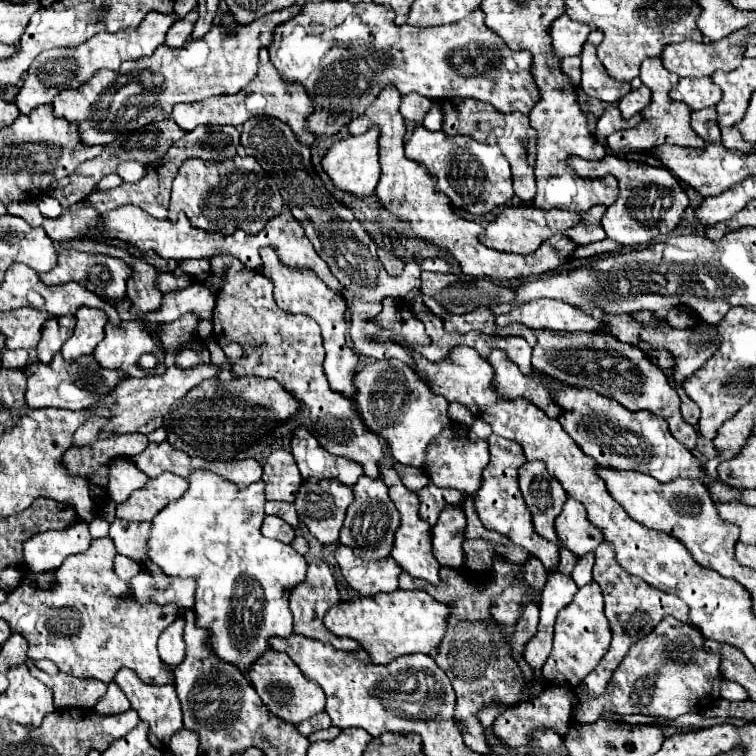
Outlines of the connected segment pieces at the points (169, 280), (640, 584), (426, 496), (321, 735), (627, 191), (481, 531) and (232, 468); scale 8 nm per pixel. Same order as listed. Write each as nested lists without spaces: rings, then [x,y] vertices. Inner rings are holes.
[[[162,272],[160,278],[158,278],[158,286],[162,292],[170,292],[170,290],[176,290],[176,288],[184,288],[192,282],[190,276],[180,276],[180,278],[174,278],[170,272]]]
[[[602,542],[594,551],[595,565],[594,580],[600,584],[602,588],[602,596],[604,596],[604,614],[610,622],[610,630],[612,630],[612,642],[608,652],[604,654],[604,658],[600,660],[600,664],[592,670],[592,674],[588,674],[578,686],[586,692],[588,698],[598,698],[600,694],[604,694],[616,666],[624,660],[624,656],[628,654],[630,646],[636,644],[640,638],[644,638],[648,632],[652,632],[652,628],[666,616],[674,616],[680,622],[688,622],[688,606],[676,596],[676,594],[668,594],[662,590],[656,590],[654,586],[648,586],[642,578],[636,578],[628,572],[624,572],[616,561],[616,554],[613,547],[606,542]]]
[[[428,482],[428,486],[424,490],[418,492],[420,496],[420,518],[430,522],[430,526],[436,524],[440,512],[444,506],[448,504],[456,504],[456,502],[462,502],[462,494],[458,490],[446,490],[446,488],[438,488],[434,486],[432,482]]]
[[[330,726],[330,728],[326,728],[326,730],[318,730],[316,734],[310,734],[308,740],[310,740],[310,742],[316,742],[318,740],[330,741],[334,740],[338,734],[340,734],[340,730],[334,728],[334,726]]]
[[[607,154],[600,162],[588,162],[588,160],[572,156],[568,158],[568,164],[582,178],[592,178],[592,176],[596,178],[596,176],[607,174],[617,178],[618,200],[612,206],[608,206],[602,218],[602,228],[606,230],[608,238],[624,246],[646,244],[656,236],[672,232],[684,218],[684,210],[690,204],[680,180],[676,180],[674,174],[668,172],[666,168],[656,168],[646,162],[636,162],[636,160],[627,160],[615,155],[610,156],[610,154]]]
[[[464,498],[464,510],[466,510],[466,522],[468,522],[466,532],[464,532],[466,538],[484,538],[484,540],[494,540],[494,542],[508,542],[508,538],[504,538],[502,534],[486,530],[482,526],[482,522],[478,520],[478,514],[476,514],[470,498]]]
[[[242,460],[242,462],[210,462],[216,464],[214,472],[222,474],[230,482],[234,482],[238,488],[246,488],[248,484],[260,480],[262,466],[256,460]],[[222,464],[222,468],[220,468]]]

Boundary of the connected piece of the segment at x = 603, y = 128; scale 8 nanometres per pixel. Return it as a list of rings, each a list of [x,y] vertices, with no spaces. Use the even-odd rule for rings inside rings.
[[[610,104],[610,106],[604,110],[604,114],[600,116],[600,120],[598,120],[598,124],[596,124],[596,134],[594,134],[594,136],[596,136],[598,140],[604,140],[604,138],[608,138],[610,134],[614,134],[614,132],[618,132],[618,130],[636,126],[638,122],[642,122],[642,116],[640,116],[640,114],[636,114],[636,116],[630,118],[630,120],[624,120],[624,118],[620,116],[618,106],[616,106],[616,104]]]

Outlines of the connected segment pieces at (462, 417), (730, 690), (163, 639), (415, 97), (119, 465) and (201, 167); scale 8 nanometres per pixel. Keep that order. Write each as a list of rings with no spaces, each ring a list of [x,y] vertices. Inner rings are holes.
[[[456,402],[456,404],[450,404],[448,414],[450,414],[450,418],[452,418],[454,422],[458,422],[460,426],[468,426],[468,428],[470,428],[470,426],[474,424],[474,416],[470,414],[470,410],[464,408],[464,406],[460,406],[458,402]]]
[[[722,680],[720,684],[720,694],[722,698],[730,700],[730,702],[742,702],[748,700],[748,694],[744,694],[744,688],[732,680]]]
[[[180,614],[176,618],[176,622],[172,622],[162,634],[160,634],[160,640],[158,640],[158,652],[160,652],[160,658],[166,666],[170,668],[176,668],[182,660],[184,660],[184,640],[182,640],[182,634],[184,634],[184,616]]]
[[[408,94],[402,96],[402,106],[400,112],[408,122],[422,122],[428,110],[432,108],[432,102],[420,94]]]
[[[116,458],[110,466],[110,476],[108,476],[108,498],[114,500],[116,504],[126,502],[130,492],[142,488],[146,484],[148,476],[138,470],[132,462],[128,462],[126,458]]]
[[[236,156],[218,164],[204,162],[200,158],[190,158],[180,166],[180,172],[174,178],[168,220],[174,222],[176,214],[184,212],[192,226],[204,232],[234,234],[240,228],[248,234],[256,234],[266,226],[270,218],[282,212],[282,204],[284,202],[276,182],[262,170],[256,158]],[[232,164],[242,164],[242,174],[236,174],[236,166]]]

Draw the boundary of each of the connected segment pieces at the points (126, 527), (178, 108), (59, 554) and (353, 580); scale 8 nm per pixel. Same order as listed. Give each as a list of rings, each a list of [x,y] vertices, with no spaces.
[[[116,518],[110,524],[110,538],[114,540],[118,554],[124,554],[134,562],[138,562],[140,568],[148,570],[154,576],[158,588],[166,588],[170,576],[164,576],[164,572],[146,558],[148,532],[150,532],[150,522],[126,522]]]
[[[260,50],[258,76],[244,90],[240,90],[238,94],[232,94],[232,96],[208,98],[204,102],[176,104],[174,112],[172,112],[172,118],[176,120],[176,124],[180,128],[184,128],[186,132],[192,132],[200,124],[204,124],[204,126],[224,126],[224,124],[242,126],[252,116],[272,116],[272,118],[278,118],[278,120],[286,122],[292,128],[292,132],[296,134],[296,140],[300,144],[304,144],[308,148],[316,148],[316,136],[306,126],[308,114],[312,114],[312,100],[308,98],[306,90],[300,84],[284,82],[284,78],[280,78],[278,70],[272,66],[272,62],[268,58],[268,50]]]
[[[76,522],[68,530],[50,530],[24,542],[24,564],[30,570],[58,570],[66,556],[82,552],[92,542],[86,522]]]
[[[338,544],[336,560],[340,564],[342,576],[346,578],[348,586],[354,588],[360,596],[376,596],[380,592],[398,590],[398,576],[402,568],[394,558],[368,562],[356,558],[348,546]]]

